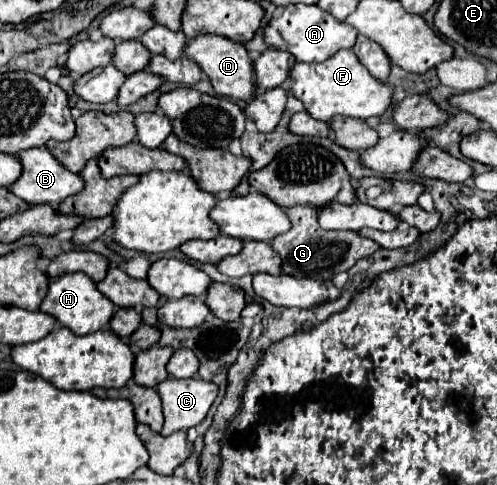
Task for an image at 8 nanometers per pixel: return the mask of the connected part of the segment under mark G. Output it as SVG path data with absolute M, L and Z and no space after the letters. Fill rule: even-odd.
M308 206L288 208L292 228L286 234L280 234L272 240L272 248L282 256L282 272L292 276L326 280L330 278L330 274L350 270L360 258L366 258L380 248L374 240L368 240L360 236L358 232L332 232L332 230L320 228L316 214L318 210Z

